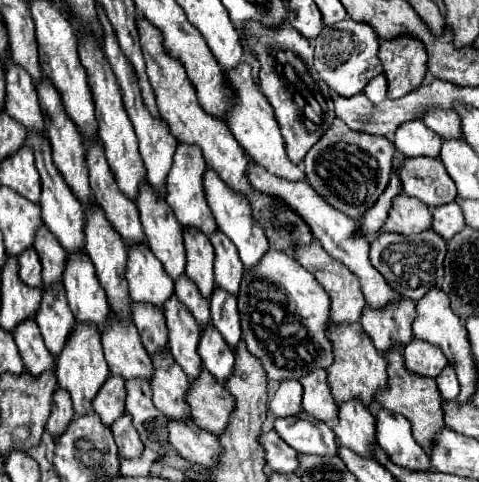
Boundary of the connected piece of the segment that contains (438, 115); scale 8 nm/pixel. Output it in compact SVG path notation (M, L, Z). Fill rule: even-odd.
M436 108L436 110L430 110L426 116L424 116L424 124L434 130L442 140L448 140L448 138L462 138L462 122L460 122L460 116L454 112L454 110L442 110L442 108Z

